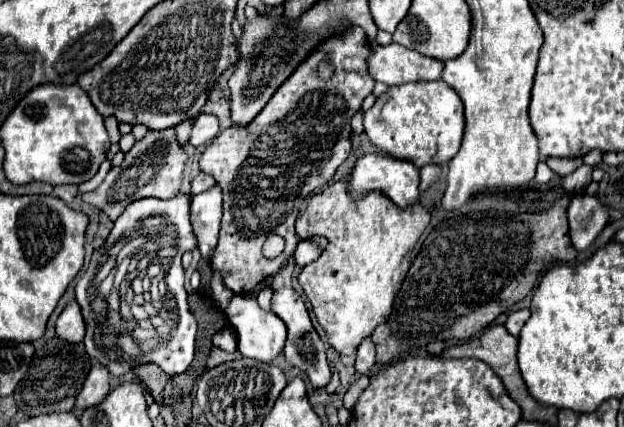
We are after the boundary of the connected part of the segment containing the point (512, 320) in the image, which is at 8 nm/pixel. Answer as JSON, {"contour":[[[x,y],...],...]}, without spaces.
{"contour":[[[519,309],[519,311],[511,313],[511,315],[509,315],[509,319],[507,319],[507,323],[505,323],[507,331],[509,331],[511,335],[519,337],[519,331],[521,331],[521,329],[523,329],[523,325],[527,323],[529,315],[531,315],[531,313],[529,313],[529,309]]]}

